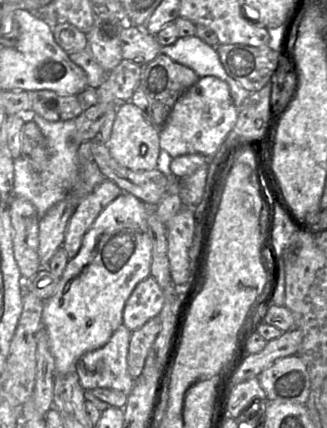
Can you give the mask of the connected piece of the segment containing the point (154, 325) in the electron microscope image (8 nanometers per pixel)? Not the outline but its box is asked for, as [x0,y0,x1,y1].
[127,316,162,380]

